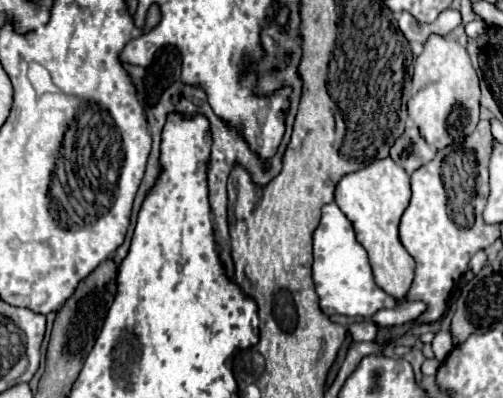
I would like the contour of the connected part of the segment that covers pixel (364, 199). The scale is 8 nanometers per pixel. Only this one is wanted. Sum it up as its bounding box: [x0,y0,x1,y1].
[336,158,426,326]

